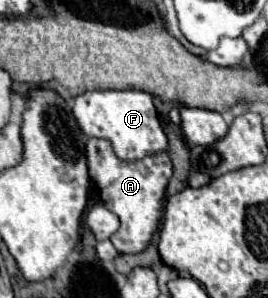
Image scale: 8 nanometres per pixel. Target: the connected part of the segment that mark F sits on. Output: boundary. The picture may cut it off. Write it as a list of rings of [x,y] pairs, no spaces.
[[[85,91],[73,101],[73,117],[87,137],[107,139],[121,161],[167,151],[167,137],[157,119],[153,97],[145,91]]]

